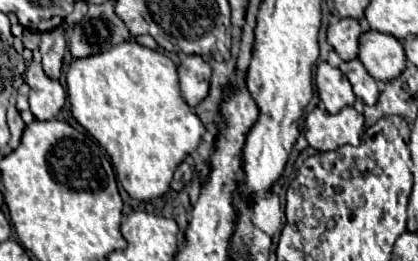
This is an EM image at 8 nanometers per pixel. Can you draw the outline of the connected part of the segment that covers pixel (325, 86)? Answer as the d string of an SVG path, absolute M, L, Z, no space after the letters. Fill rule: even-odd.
M327 62L317 64L315 86L317 86L317 94L321 102L331 114L337 114L341 108L351 106L355 102L355 94L345 74L339 68L329 66Z

